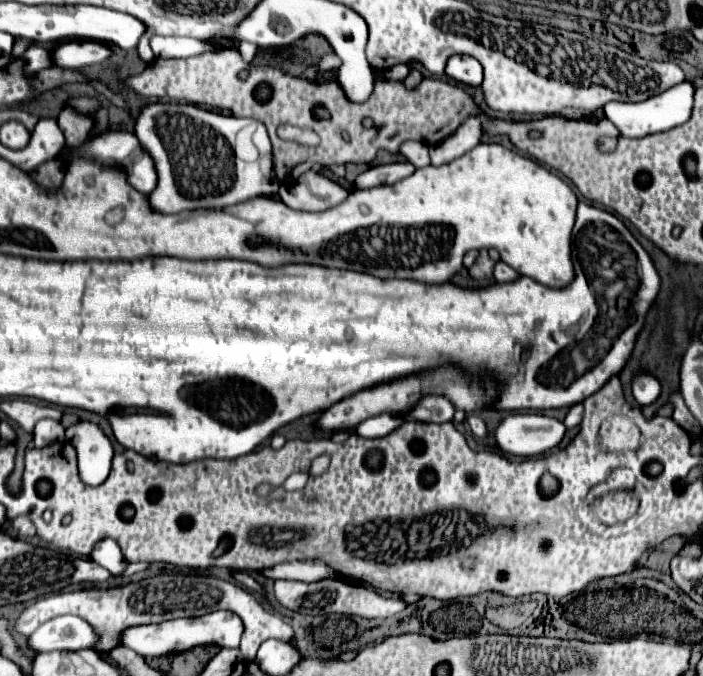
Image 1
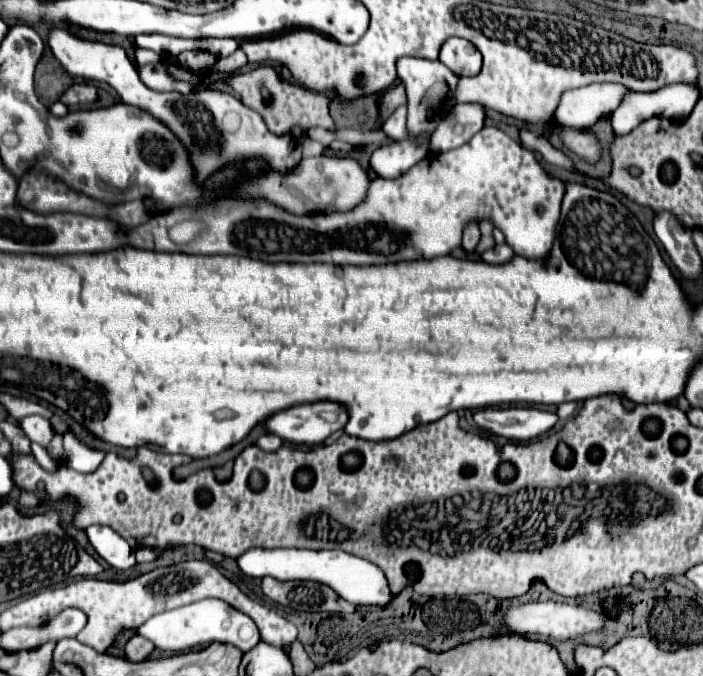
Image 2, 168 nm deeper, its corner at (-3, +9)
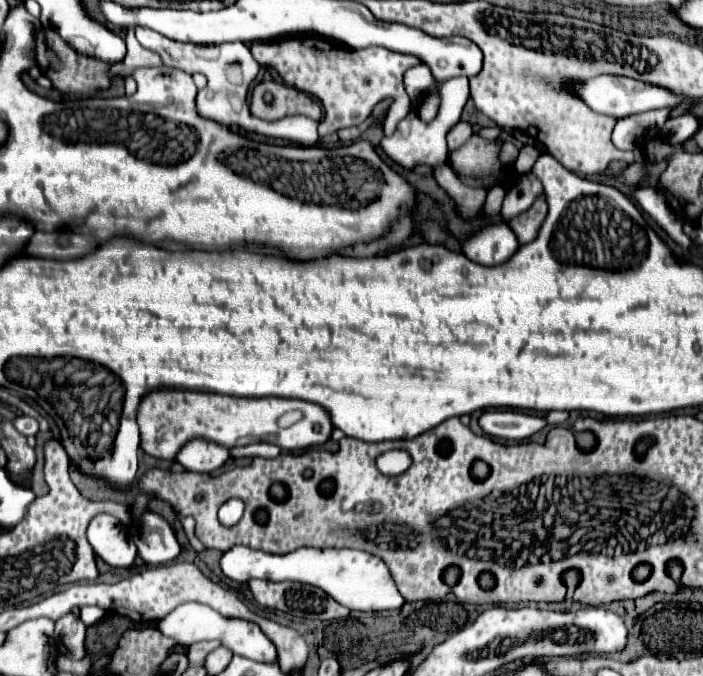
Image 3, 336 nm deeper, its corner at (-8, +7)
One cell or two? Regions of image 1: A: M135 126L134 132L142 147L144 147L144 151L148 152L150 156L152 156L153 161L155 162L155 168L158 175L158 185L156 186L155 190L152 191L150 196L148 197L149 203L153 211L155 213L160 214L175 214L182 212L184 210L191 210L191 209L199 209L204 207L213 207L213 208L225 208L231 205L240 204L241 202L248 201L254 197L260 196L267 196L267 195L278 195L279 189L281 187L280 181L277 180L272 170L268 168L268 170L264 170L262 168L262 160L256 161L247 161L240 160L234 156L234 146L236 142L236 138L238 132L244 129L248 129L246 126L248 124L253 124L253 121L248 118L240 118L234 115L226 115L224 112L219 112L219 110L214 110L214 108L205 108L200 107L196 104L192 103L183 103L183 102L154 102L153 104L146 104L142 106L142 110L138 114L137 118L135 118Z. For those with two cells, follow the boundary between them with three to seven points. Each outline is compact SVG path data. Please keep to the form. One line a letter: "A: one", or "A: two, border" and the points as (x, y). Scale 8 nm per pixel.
A: one

